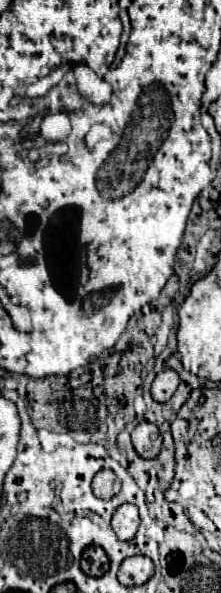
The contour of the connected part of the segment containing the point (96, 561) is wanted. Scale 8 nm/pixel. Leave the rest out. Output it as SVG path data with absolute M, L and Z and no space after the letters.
M87 547L81 557L81 569L89 577L101 577L109 569L109 557L101 547Z

